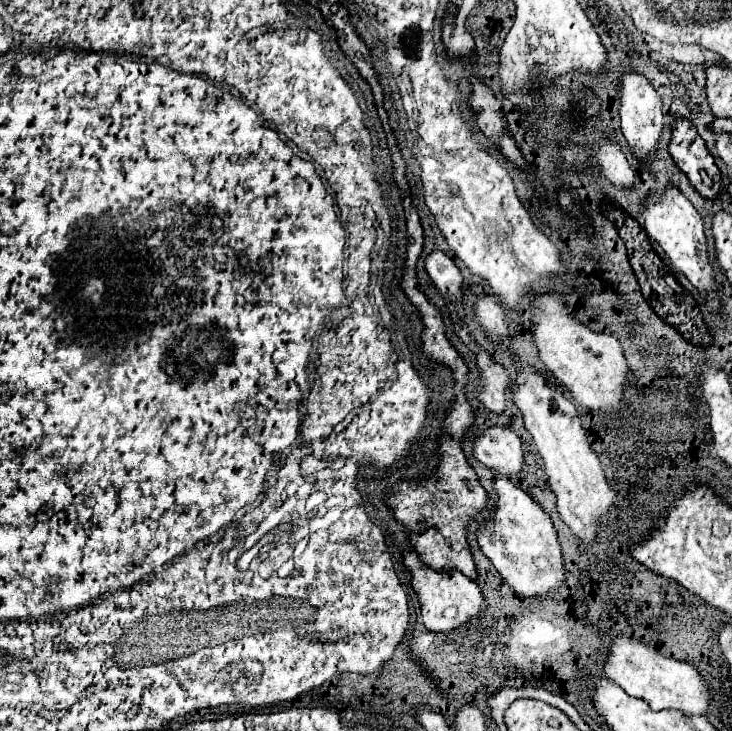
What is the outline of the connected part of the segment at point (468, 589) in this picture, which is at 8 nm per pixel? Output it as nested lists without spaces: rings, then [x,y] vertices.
[[[403,552],[403,562],[407,566],[407,570],[411,572],[411,584],[413,590],[421,602],[421,618],[427,630],[431,632],[449,632],[453,628],[457,628],[459,624],[471,620],[473,616],[479,616],[485,600],[483,594],[479,590],[479,586],[469,580],[465,574],[461,574],[459,570],[433,570],[429,568],[419,554],[413,552]]]

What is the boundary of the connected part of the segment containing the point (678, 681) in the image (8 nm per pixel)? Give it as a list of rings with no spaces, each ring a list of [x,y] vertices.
[[[615,636],[605,662],[605,676],[619,682],[619,686],[633,698],[643,698],[653,710],[675,708],[685,714],[707,714],[709,712],[709,686],[701,674],[687,662],[661,656],[655,648],[631,638]]]

